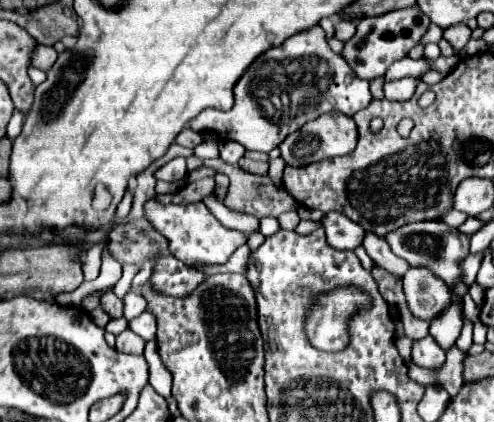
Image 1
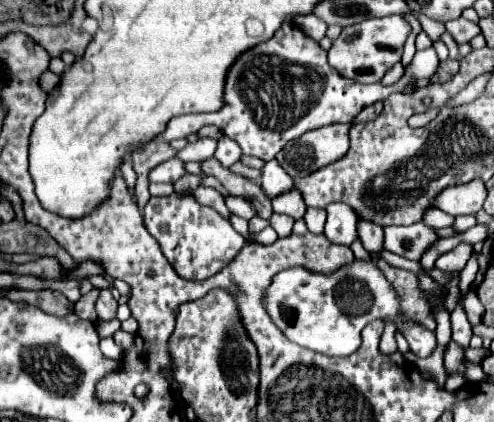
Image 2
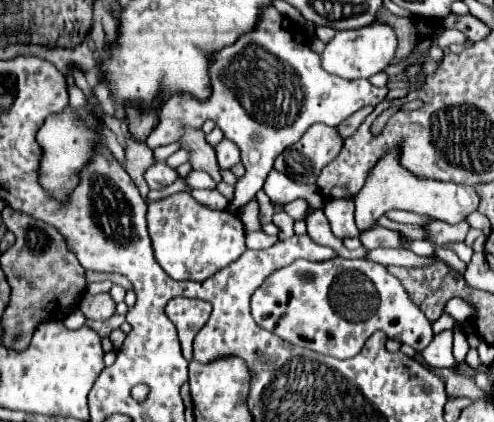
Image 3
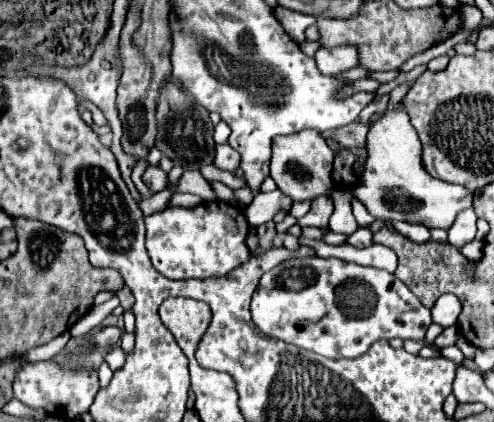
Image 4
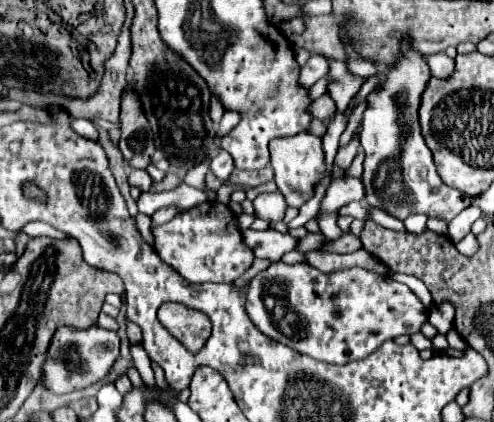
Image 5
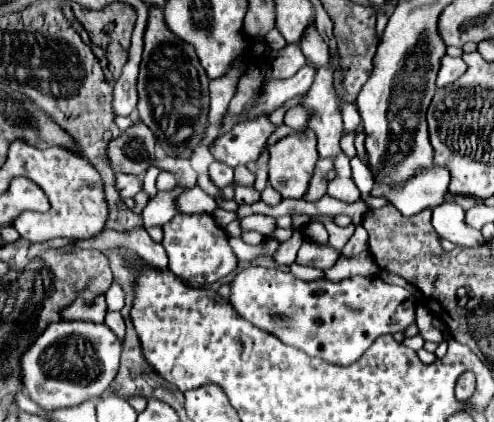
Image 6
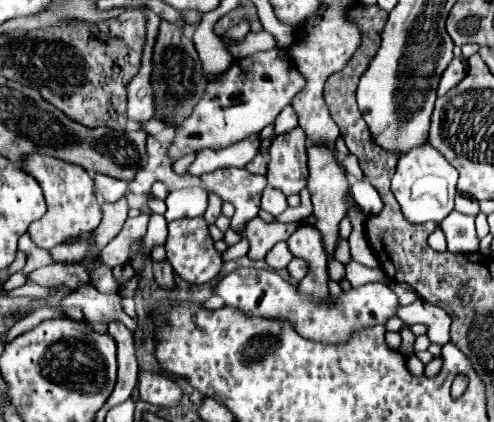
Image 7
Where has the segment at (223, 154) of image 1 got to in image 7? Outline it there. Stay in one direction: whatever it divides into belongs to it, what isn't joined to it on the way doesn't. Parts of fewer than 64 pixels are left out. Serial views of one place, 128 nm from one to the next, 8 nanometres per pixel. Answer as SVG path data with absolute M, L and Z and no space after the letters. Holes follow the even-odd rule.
M218 168L202 176L204 188L218 194L236 206L232 228L244 230L244 222L254 218L260 210L261 195L266 187L266 177L250 174L244 168Z

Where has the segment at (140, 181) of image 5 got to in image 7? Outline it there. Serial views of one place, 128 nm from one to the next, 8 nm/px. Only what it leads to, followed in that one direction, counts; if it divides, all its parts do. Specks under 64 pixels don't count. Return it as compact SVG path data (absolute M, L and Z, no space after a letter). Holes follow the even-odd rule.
M96 174L94 182L96 182L96 196L102 198L104 202L118 202L128 192L126 180L118 180L106 174Z

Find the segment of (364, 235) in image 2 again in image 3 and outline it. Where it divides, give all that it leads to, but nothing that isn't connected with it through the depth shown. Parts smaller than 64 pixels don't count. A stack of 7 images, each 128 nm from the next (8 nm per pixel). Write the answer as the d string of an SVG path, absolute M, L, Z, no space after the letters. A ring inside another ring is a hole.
M390 150L370 172L366 186L356 194L356 226L360 232L376 226L376 218L388 212L390 206L410 206L412 212L428 214L436 220L444 222L460 222L468 214L478 210L478 194L472 186L454 184L454 182L436 182L436 180L420 180L410 172L404 172L398 166L398 152Z

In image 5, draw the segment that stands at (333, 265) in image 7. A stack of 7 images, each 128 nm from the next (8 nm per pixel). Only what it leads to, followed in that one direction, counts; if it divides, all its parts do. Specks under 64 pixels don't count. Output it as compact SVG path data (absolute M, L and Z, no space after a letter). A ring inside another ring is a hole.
M348 232L348 234L342 234L338 240L330 240L324 250L328 252L338 252L338 254L348 254L348 252L356 252L362 248L362 242L360 242L360 236Z

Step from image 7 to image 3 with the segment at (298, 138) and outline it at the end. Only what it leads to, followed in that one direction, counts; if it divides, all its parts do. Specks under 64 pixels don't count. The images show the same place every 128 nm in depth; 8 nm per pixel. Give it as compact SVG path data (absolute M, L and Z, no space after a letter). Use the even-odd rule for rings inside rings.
M314 124L304 132L304 136L288 146L274 162L274 168L294 182L314 184L320 170L332 162L344 146L344 138L336 128Z

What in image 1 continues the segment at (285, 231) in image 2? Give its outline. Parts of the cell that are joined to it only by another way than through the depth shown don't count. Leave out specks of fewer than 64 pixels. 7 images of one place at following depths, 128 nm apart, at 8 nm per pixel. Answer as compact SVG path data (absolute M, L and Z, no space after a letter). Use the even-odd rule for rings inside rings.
M296 210L284 212L284 214L278 218L278 222L280 222L280 226L282 226L284 230L294 230L294 228L298 226L298 222L300 222L300 216L298 216Z

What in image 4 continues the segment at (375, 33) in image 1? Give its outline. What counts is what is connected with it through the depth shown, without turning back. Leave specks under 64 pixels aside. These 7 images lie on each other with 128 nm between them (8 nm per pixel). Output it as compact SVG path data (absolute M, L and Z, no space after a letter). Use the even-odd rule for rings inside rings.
M340 44L334 48L320 48L314 58L316 58L318 70L328 76L334 76L334 74L360 66L360 52L358 52L356 44Z

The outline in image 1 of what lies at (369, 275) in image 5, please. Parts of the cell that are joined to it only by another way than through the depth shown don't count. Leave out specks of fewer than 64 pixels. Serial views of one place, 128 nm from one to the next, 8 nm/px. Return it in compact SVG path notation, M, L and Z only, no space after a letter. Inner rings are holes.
M338 288L318 298L306 320L308 340L320 350L340 350L348 344L346 322L352 312L368 306L370 300L358 288ZM426 336L426 338L414 342L412 360L420 368L440 370L444 366L444 362L446 362L446 352L432 340L432 336Z

